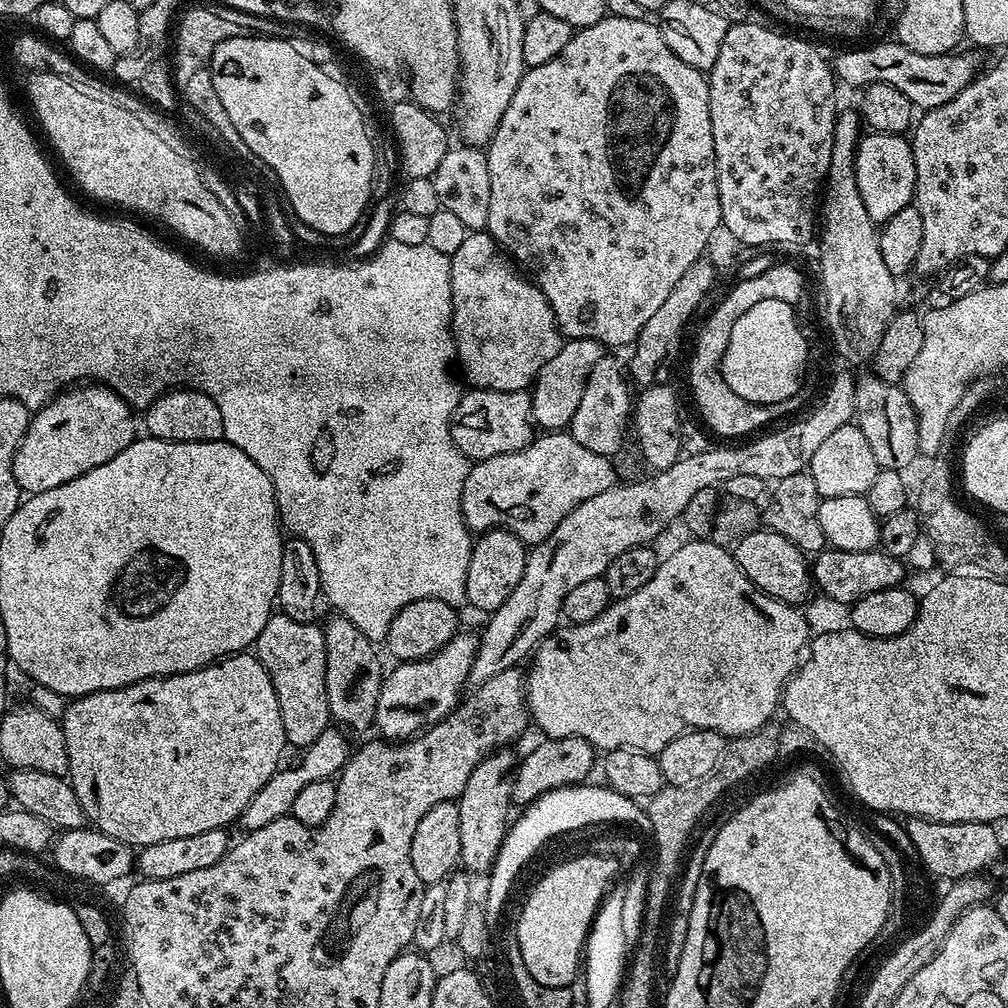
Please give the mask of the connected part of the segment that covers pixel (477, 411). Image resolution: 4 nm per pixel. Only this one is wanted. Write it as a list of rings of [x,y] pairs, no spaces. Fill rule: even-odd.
[[[472,388],[465,391],[452,415],[450,434],[454,438],[454,446],[458,446],[461,454],[467,456],[472,462],[522,450],[534,439],[532,397],[527,391],[503,392],[502,390],[486,390],[485,388]]]

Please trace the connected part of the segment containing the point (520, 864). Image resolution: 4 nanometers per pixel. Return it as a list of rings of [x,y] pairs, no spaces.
[[[592,783],[571,784],[568,788],[550,790],[537,796],[534,803],[521,811],[524,813],[517,820],[515,817],[511,821],[508,833],[505,834],[502,846],[498,850],[498,858],[492,863],[492,870],[486,876],[488,897],[485,898],[484,904],[482,903],[482,911],[489,922],[501,919],[505,915],[504,903],[508,900],[508,891],[511,890],[516,875],[547,840],[552,840],[563,832],[573,834],[579,828],[588,828],[592,825],[633,824],[636,828],[651,829],[652,823],[647,811],[637,801],[618,794],[612,788]]]

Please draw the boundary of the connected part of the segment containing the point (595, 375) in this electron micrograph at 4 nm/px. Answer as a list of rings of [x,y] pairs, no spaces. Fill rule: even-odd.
[[[605,354],[603,358],[594,365],[594,370],[586,378],[586,390],[582,390],[582,402],[578,402],[578,411],[575,412],[574,418],[570,425],[572,437],[586,450],[594,450],[594,454],[615,457],[615,452],[624,444],[624,435],[629,435],[630,421],[634,416],[634,392],[628,389],[630,385],[629,377],[626,375],[626,368],[623,363],[619,364],[615,360],[615,355]]]

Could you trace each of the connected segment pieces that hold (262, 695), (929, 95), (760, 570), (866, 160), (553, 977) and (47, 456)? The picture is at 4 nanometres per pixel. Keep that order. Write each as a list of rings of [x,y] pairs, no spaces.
[[[237,654],[226,656],[214,664],[204,668],[190,670],[173,676],[155,676],[142,682],[134,682],[125,688],[102,690],[94,694],[75,697],[72,704],[62,715],[62,727],[66,738],[66,754],[68,755],[67,779],[72,785],[74,794],[78,794],[78,802],[82,802],[82,810],[88,816],[88,824],[97,832],[106,834],[123,844],[143,846],[154,842],[167,842],[169,838],[186,838],[186,834],[202,834],[202,830],[228,828],[239,821],[242,810],[270,782],[270,778],[281,767],[280,759],[284,756],[286,741],[282,726],[282,710],[278,706],[278,694],[274,690],[274,682],[270,674],[262,666],[255,654]]]
[[[872,44],[869,48],[856,48],[853,52],[844,52],[834,60],[834,72],[855,90],[863,90],[866,85],[881,80],[890,86],[898,86],[906,98],[917,109],[927,110],[943,106],[950,98],[958,98],[966,86],[970,86],[978,75],[976,60],[965,50],[946,54],[918,54],[905,44]]]
[[[757,530],[746,534],[734,545],[734,555],[738,566],[755,588],[760,588],[782,602],[800,606],[814,592],[810,564],[805,553],[794,546],[794,542],[782,538],[782,534],[771,530]]]
[[[869,131],[856,151],[856,177],[862,202],[866,202],[866,214],[877,222],[894,218],[898,210],[913,203],[916,194],[916,167],[911,143],[903,135],[892,136],[888,132]]]
[[[575,855],[569,859],[550,869],[537,882],[516,920],[517,944],[526,969],[542,986],[558,986],[563,990],[581,971],[588,930],[613,883],[614,867],[606,856],[593,856],[587,862]]]
[[[88,382],[83,386],[73,386],[53,396],[47,404],[43,404],[40,408],[35,409],[34,415],[29,419],[26,434],[14,454],[14,466],[12,469],[14,470],[14,478],[18,482],[21,493],[31,494],[33,492],[41,492],[42,490],[54,490],[54,486],[62,486],[62,482],[70,482],[74,478],[78,478],[82,474],[94,470],[94,466],[102,466],[102,462],[110,462],[110,458],[114,458],[114,454],[122,454],[122,450],[126,450],[126,446],[130,446],[133,440],[137,439],[138,436],[138,432],[136,432],[138,420],[137,417],[135,420],[132,416],[135,416],[132,407],[124,401],[123,396],[120,396],[115,389],[109,388],[107,384]]]

